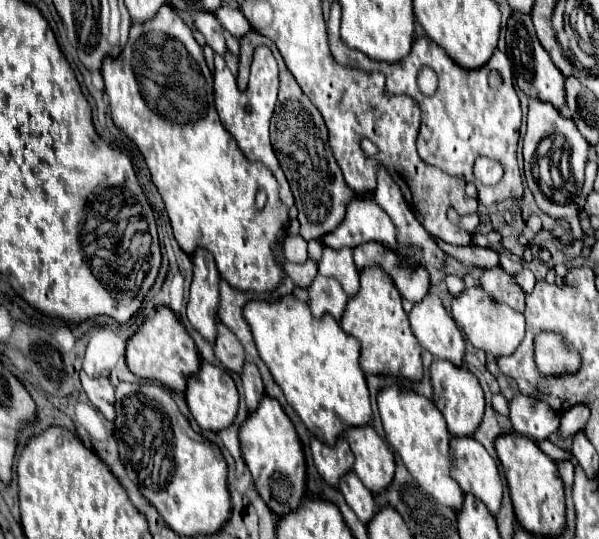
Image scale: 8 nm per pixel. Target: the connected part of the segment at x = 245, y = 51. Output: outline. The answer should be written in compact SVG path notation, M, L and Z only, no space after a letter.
M249 31L245 37L241 37L239 39L239 47L241 47L241 55L239 55L239 63L243 63L243 61L247 61L247 59L251 59L251 51L257 47L257 45L269 45L273 51L277 51L273 45L271 45L271 41L267 39L267 37L263 37L263 35L259 35L257 31Z

